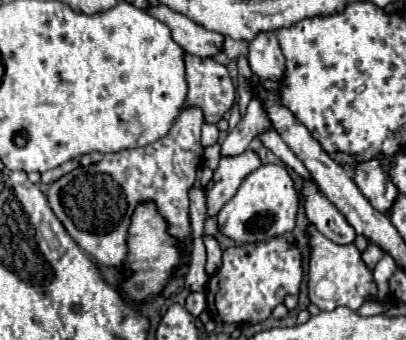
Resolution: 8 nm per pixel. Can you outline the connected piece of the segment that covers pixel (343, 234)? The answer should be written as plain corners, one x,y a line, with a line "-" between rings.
305,182
303,202
305,202
307,218
323,236
331,238
335,244
353,244
355,242
357,234
355,234
353,226
343,218
343,214
337,210
335,204
331,204
323,194
319,194
319,190
313,182

